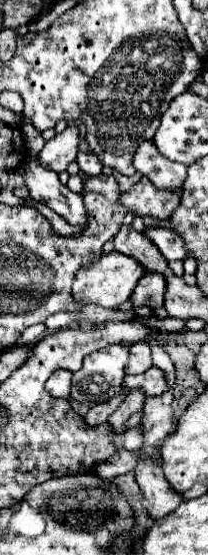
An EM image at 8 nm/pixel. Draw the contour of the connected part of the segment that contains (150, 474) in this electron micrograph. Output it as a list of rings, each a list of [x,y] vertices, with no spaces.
[[[151,459],[137,463],[135,477],[137,477],[137,483],[139,483],[145,499],[151,505],[149,515],[153,519],[161,519],[161,515],[175,511],[175,507],[179,507],[179,503],[185,499],[183,493],[169,487],[161,467],[157,463],[153,463]]]

